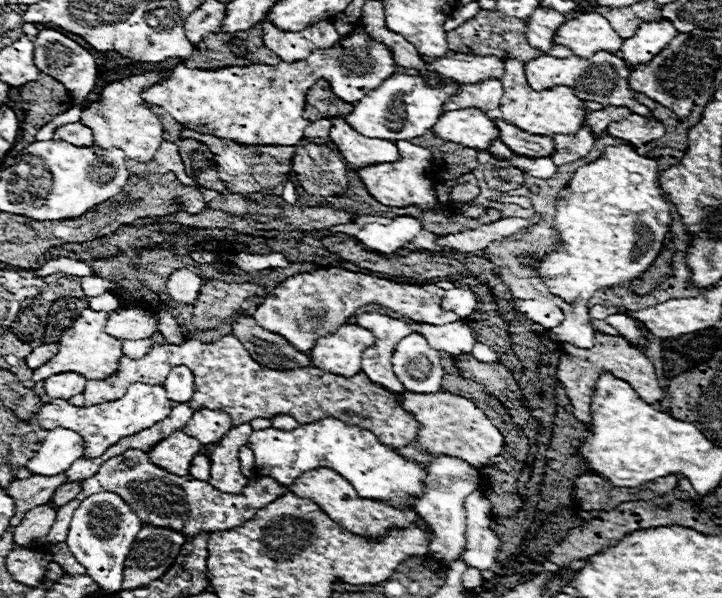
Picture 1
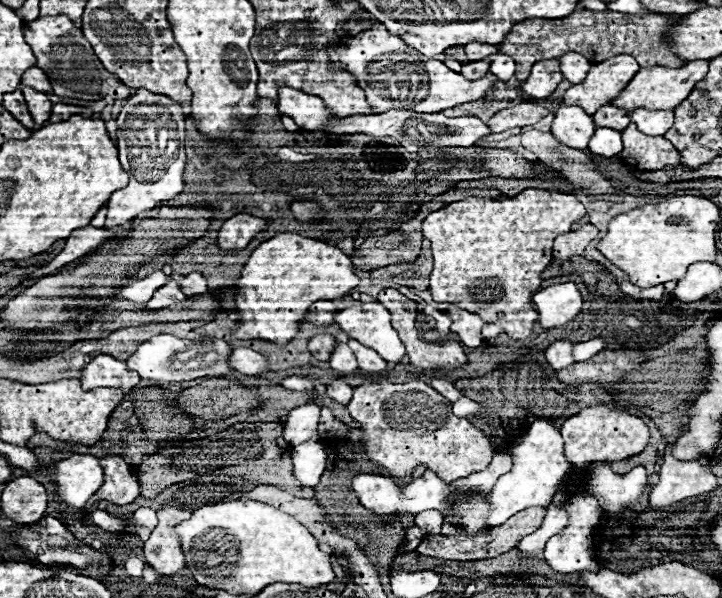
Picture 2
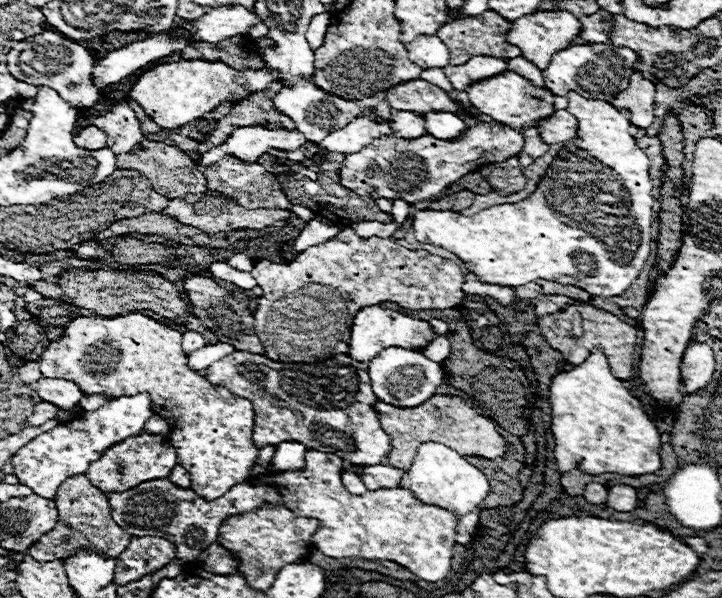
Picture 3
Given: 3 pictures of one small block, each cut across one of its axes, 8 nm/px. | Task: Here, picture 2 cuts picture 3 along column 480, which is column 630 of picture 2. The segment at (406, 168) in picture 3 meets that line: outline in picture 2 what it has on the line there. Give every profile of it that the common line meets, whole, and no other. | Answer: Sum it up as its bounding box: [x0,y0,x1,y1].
[620,122,680,168]

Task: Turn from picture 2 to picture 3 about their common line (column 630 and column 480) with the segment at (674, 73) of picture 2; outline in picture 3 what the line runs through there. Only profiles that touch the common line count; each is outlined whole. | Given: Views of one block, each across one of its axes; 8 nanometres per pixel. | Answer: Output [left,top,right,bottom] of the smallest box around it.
[464,70,554,128]

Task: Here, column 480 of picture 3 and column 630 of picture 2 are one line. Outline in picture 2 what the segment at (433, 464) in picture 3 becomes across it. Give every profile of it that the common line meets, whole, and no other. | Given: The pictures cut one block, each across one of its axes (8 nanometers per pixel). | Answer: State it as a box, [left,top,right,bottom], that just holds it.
[588,462,646,514]

